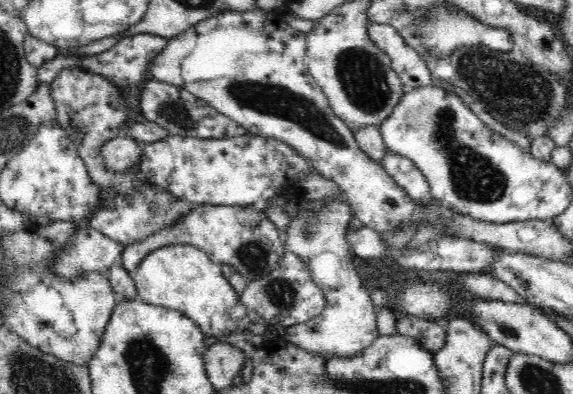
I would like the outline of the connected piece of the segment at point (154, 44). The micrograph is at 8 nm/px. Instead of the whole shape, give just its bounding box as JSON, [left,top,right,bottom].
[37,34,167,94]

